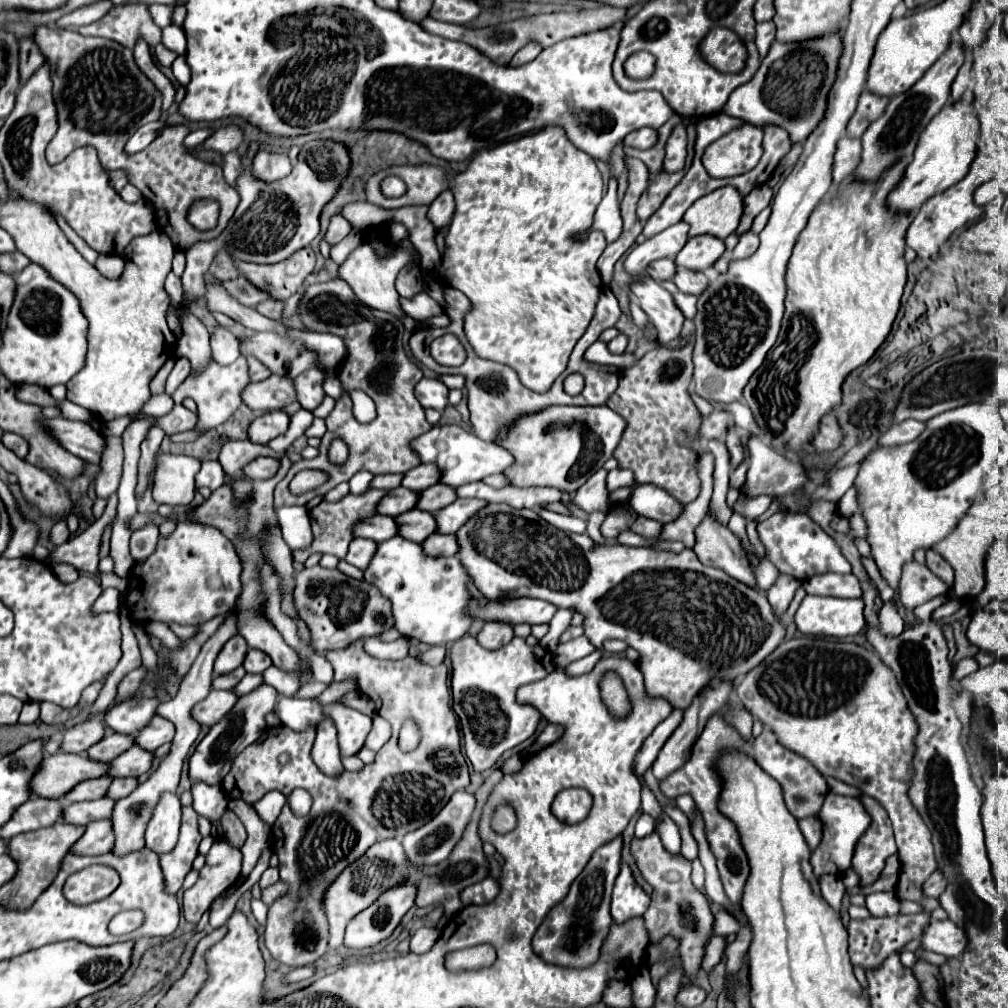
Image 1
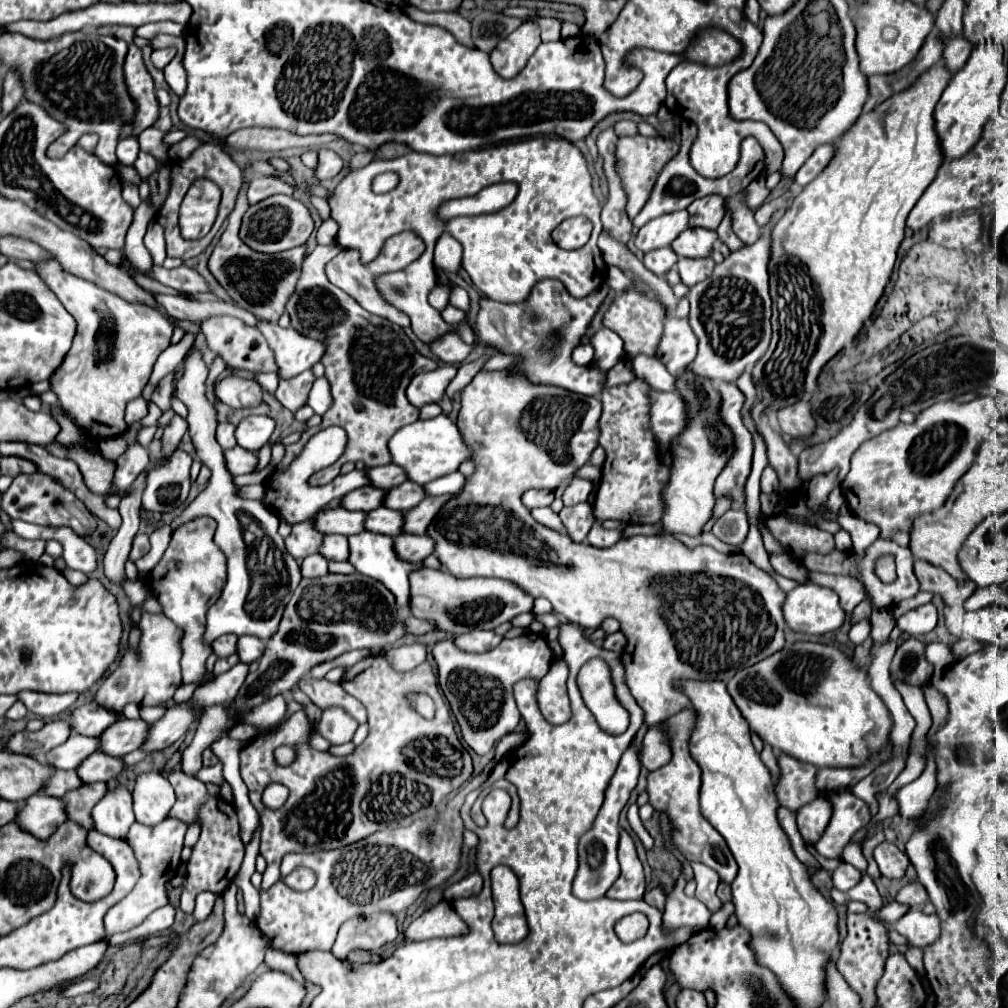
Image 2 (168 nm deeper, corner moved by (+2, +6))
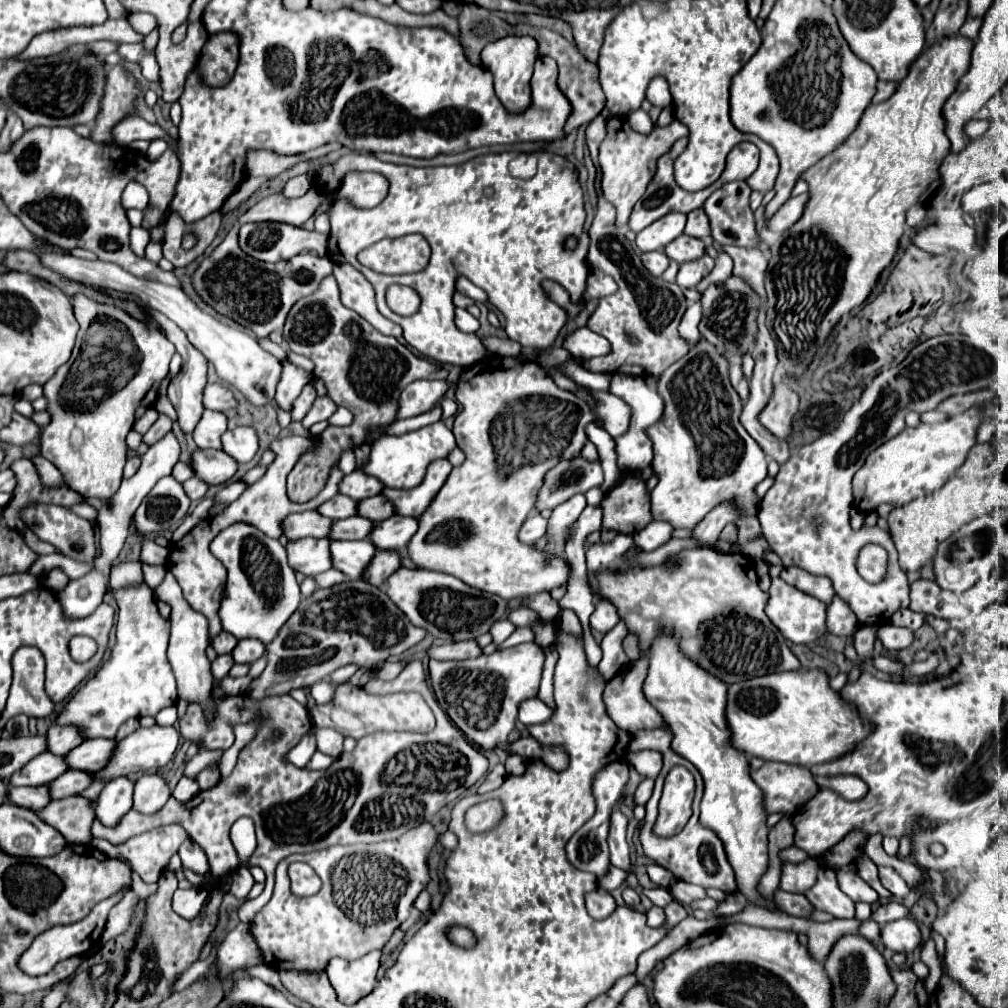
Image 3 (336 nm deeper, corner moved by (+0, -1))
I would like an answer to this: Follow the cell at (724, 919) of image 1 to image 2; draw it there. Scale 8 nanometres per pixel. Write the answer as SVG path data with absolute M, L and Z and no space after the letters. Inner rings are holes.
M690 862L692 868L694 868L694 878L698 882L696 886L696 898L706 904L706 908L714 914L722 908L722 902L720 898L716 896L716 888L720 884L720 878L716 872L712 872L708 866L700 864L700 862Z

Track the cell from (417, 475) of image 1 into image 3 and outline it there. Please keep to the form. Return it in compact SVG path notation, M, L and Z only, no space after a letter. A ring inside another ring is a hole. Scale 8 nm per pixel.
M352 471L350 475L344 475L344 479L338 485L338 493L354 499L354 501L362 501L366 497L374 497L382 491L384 485L378 483L378 479L368 477L364 473Z

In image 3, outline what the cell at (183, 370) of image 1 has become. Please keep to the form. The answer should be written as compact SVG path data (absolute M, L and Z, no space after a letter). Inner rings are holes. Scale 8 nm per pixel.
M160 415L158 421L150 427L150 431L142 435L142 443L146 443L148 447L154 445L156 441L160 441L160 439L170 431L170 427L172 427L172 419L166 417L166 415Z

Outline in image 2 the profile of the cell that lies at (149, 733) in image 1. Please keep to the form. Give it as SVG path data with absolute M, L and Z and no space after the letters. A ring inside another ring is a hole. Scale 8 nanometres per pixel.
M120 718L100 736L100 750L112 756L126 756L144 744L144 736L148 738L148 726L150 724L142 718Z

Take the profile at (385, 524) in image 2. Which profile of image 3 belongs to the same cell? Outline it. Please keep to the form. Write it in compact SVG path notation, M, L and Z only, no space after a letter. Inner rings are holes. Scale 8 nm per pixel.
M348 517L348 519L342 519L342 521L334 521L334 537L328 537L330 541L336 541L336 539L366 539L372 531L374 523L364 519L364 517Z

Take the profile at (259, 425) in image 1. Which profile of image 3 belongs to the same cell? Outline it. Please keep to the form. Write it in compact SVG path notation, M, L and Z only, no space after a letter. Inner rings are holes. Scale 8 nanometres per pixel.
M236 427L222 435L222 451L236 463L248 463L258 451L258 437L252 427Z

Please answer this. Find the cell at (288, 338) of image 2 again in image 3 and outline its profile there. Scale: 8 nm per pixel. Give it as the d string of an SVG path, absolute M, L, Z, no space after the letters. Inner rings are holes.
M288 359L282 361L282 377L278 381L276 387L276 403L280 409L290 411L294 399L298 397L298 393L302 391L302 387L306 383L312 381L312 375L300 367L296 367L294 363L290 363Z

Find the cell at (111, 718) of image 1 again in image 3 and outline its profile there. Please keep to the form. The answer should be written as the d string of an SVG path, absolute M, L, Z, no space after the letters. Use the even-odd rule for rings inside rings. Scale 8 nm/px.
M52 725L46 733L46 751L48 753L58 753L64 755L70 749L74 749L76 745L82 743L82 733L74 727L60 727L60 725Z

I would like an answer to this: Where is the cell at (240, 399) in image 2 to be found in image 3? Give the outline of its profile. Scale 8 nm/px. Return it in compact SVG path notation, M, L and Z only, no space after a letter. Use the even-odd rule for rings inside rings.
M214 383L214 385L206 385L204 389L204 407L214 411L226 411L236 407L236 399L228 387Z

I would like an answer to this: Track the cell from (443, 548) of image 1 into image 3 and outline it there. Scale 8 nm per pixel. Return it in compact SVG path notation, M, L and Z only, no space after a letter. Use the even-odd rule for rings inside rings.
M378 551L374 555L374 561L370 561L370 565L366 567L366 573L362 575L364 581L382 587L386 583L386 579L400 567L400 557L394 551Z

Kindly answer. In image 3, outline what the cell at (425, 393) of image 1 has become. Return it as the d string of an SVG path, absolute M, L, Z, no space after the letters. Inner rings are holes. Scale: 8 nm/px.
M414 381L410 383L400 399L398 399L398 413L396 419L408 419L416 417L420 413L430 411L438 405L442 395L448 391L446 381Z

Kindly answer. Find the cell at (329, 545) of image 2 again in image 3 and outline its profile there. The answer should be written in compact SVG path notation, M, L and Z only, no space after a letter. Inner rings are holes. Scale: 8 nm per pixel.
M328 539L288 541L286 543L288 565L296 573L302 573L304 577L314 577L322 571L328 571L332 567L328 545L330 545Z

